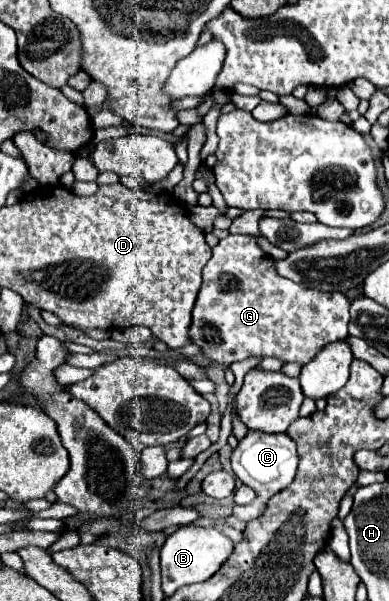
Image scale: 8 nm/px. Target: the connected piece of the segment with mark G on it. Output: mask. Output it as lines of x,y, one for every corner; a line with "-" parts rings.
229,234
213,248
213,256
203,268
203,286
193,308
193,322
189,332
195,344
203,348
203,354
217,360
219,364
233,364
249,356
279,356
285,362
307,364
327,344
349,336
347,322
349,300
345,294
311,290
277,276
273,270
273,258
257,246
255,238

